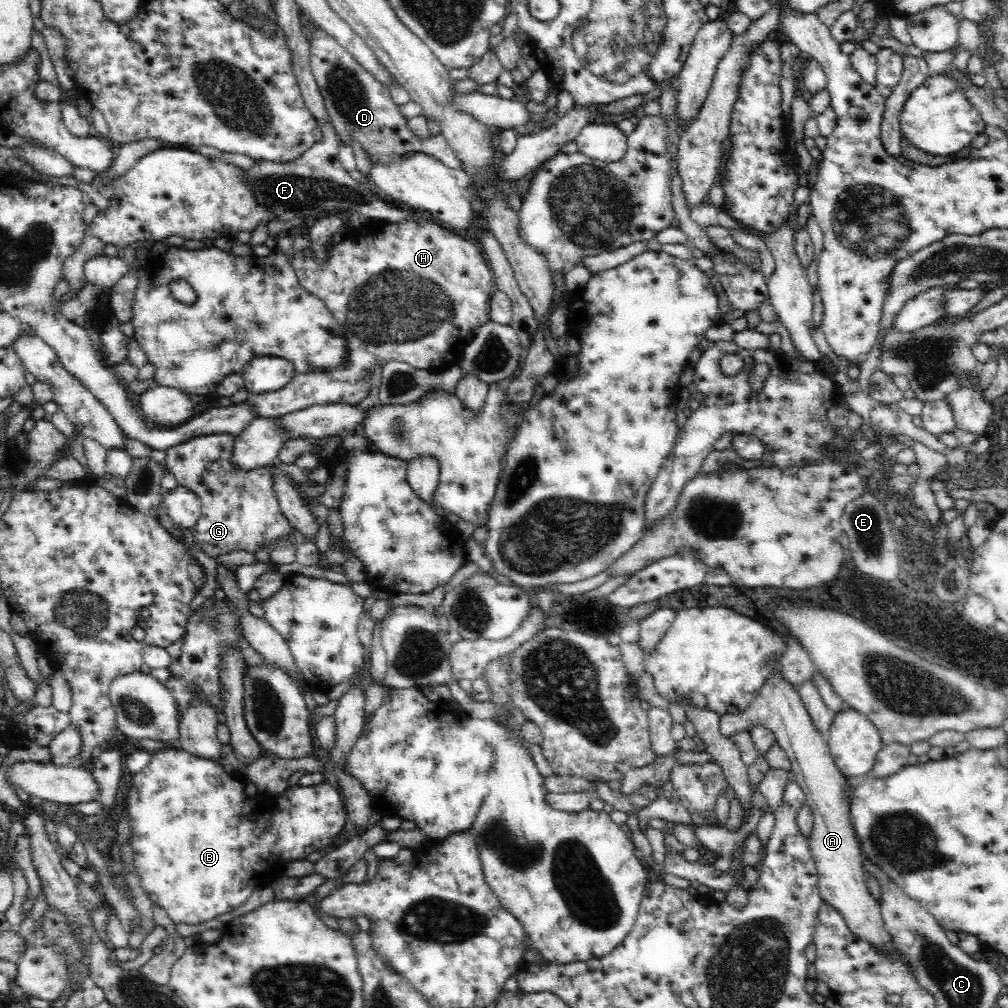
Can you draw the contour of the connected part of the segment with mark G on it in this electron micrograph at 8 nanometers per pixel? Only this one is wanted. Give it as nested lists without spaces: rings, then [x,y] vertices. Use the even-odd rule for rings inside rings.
[[[206,434],[196,436],[176,446],[170,446],[170,449],[166,450],[165,464],[176,477],[178,485],[192,489],[202,501],[200,519],[191,530],[200,548],[208,556],[214,558],[219,554],[232,550],[248,550],[248,552],[252,552],[260,544],[267,547],[272,542],[272,539],[282,536],[289,536],[290,538],[292,532],[292,526],[281,513],[277,498],[270,488],[270,466],[250,473],[234,471],[234,467],[230,465],[230,454],[232,454],[232,448],[234,448],[234,441],[230,434]]]

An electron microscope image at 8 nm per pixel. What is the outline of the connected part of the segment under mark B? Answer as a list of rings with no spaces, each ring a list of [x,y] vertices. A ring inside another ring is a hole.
[[[178,747],[152,752],[152,758],[149,760],[148,766],[133,776],[133,789],[129,796],[128,810],[131,818],[131,844],[134,850],[136,872],[140,873],[142,886],[152,903],[162,907],[175,924],[198,925],[221,914],[234,911],[242,906],[260,885],[268,882],[273,883],[284,876],[285,864],[294,860],[302,861],[307,854],[315,850],[324,852],[334,847],[328,843],[330,841],[336,842],[341,834],[340,832],[344,830],[344,806],[339,790],[326,780],[311,786],[298,784],[277,796],[269,796],[266,799],[259,797],[259,795],[255,799],[249,799],[243,793],[245,785],[242,777],[226,773],[220,763],[212,762],[206,758],[198,758]]]

